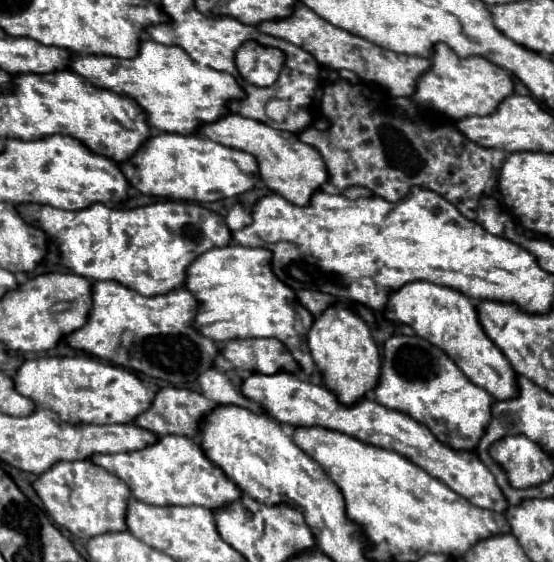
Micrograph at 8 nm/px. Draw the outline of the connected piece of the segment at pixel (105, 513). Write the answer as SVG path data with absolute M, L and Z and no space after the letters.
M90 459L56 463L38 477L34 489L46 505L50 517L76 537L88 539L108 531L126 531L126 509L132 501L132 491L120 477L94 465Z

